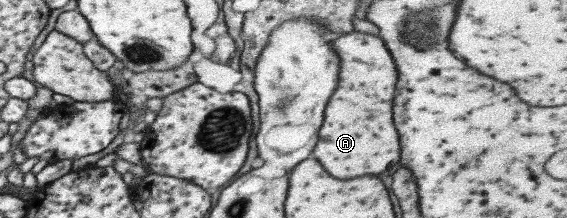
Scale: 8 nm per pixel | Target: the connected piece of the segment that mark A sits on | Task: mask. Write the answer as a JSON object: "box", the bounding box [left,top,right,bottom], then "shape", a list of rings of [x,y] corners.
{"box":[313,30,399,180],"shape":[[[355,30],[337,34],[331,46],[341,60],[339,82],[325,106],[325,118],[319,128],[313,156],[329,176],[339,180],[385,172],[389,164],[399,160],[399,142],[391,120],[393,90],[397,82],[392,56],[379,37]]]}

